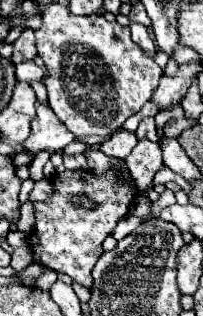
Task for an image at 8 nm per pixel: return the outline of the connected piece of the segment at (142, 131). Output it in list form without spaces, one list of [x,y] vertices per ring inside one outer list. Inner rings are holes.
[[[143,118],[139,122],[139,128],[137,128],[137,138],[149,138],[151,142],[159,142],[157,138],[157,130],[155,130],[155,120],[153,118]]]

